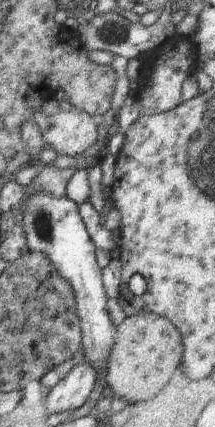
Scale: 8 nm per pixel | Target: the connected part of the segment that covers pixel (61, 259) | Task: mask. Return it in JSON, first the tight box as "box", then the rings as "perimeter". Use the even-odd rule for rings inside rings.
{"box":[22,192,116,382],"perimeter":[[[34,192],[26,200],[22,226],[29,250],[44,254],[74,290],[76,314],[81,328],[81,349],[84,360],[94,366],[98,382],[98,374],[106,374],[108,370],[106,366],[110,350],[114,346],[116,326],[112,324],[106,310],[107,296],[103,289],[102,269],[96,263],[97,247],[80,218],[78,205],[68,197],[52,198],[46,192]]]}

